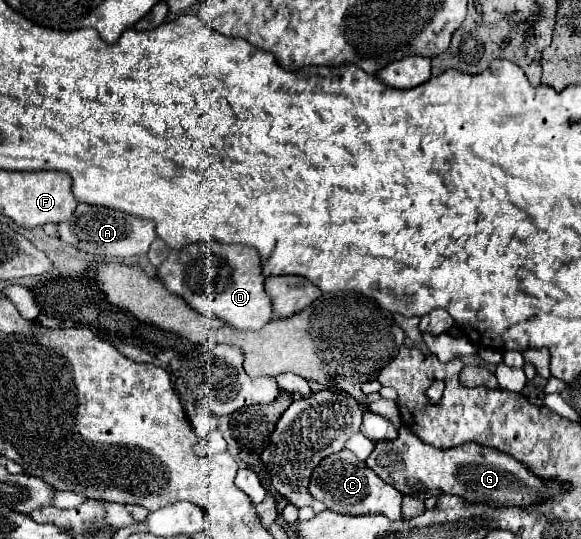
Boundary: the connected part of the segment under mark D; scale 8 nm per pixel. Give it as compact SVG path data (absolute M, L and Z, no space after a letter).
M206 239L186 245L178 251L174 249L158 267L158 277L166 281L166 287L172 293L178 293L192 309L222 317L234 329L256 331L274 317L270 295L264 289L266 277L262 275L260 253L250 245L226 245L214 239Z

